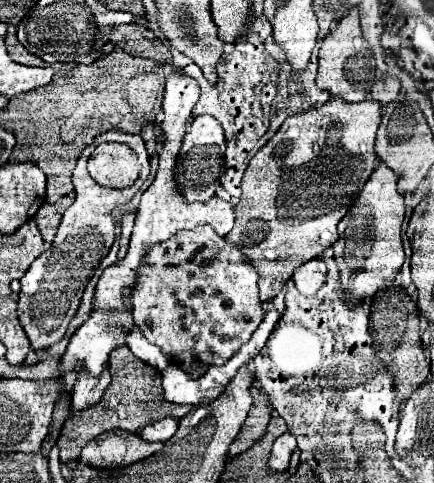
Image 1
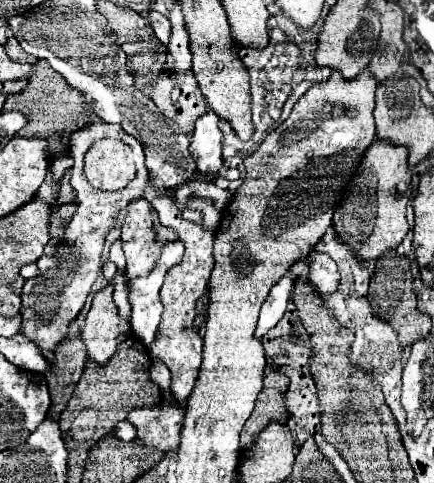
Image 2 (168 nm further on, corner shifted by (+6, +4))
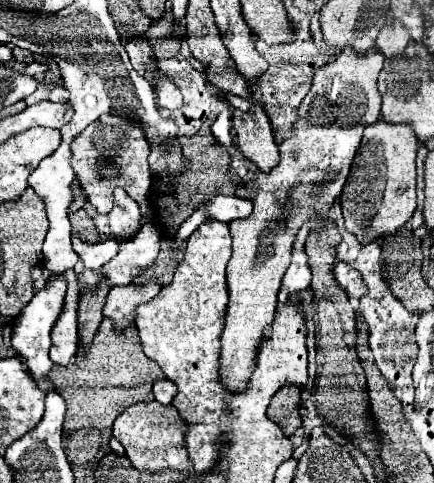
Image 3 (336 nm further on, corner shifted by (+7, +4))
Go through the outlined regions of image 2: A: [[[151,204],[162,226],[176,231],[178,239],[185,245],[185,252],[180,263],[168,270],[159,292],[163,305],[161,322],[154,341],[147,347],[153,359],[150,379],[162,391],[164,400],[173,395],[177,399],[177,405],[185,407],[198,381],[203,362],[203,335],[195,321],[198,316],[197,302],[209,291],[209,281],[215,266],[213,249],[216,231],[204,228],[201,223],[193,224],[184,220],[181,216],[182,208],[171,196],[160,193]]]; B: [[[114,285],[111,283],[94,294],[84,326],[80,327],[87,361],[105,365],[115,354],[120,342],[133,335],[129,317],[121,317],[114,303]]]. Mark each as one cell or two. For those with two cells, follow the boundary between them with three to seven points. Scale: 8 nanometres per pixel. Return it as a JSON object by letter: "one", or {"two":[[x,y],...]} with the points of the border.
{"A":{"two":[[153,359],[157,358],[160,360],[169,370],[171,394]]},"B":"one"}

